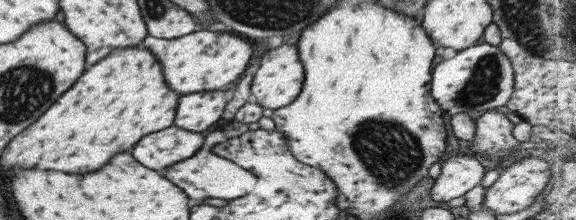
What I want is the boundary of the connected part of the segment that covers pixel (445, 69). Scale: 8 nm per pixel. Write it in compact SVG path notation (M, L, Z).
M478 42L459 50L452 58L437 59L431 68L430 95L443 112L465 113L478 118L486 111L503 107L513 92L513 69L497 46Z

